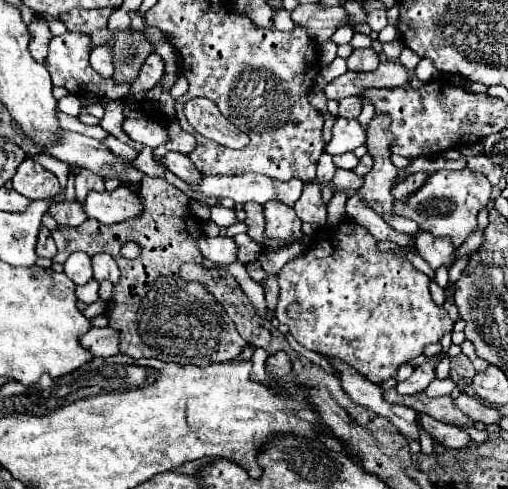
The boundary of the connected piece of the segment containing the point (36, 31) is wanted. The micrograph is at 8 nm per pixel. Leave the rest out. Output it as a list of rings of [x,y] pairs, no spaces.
[[[37,17],[37,19],[29,25],[29,35],[31,35],[31,43],[29,43],[31,55],[33,55],[39,63],[45,65],[45,63],[47,63],[47,45],[49,45],[49,41],[53,39],[53,33],[51,33],[47,21],[43,21],[43,19]]]

